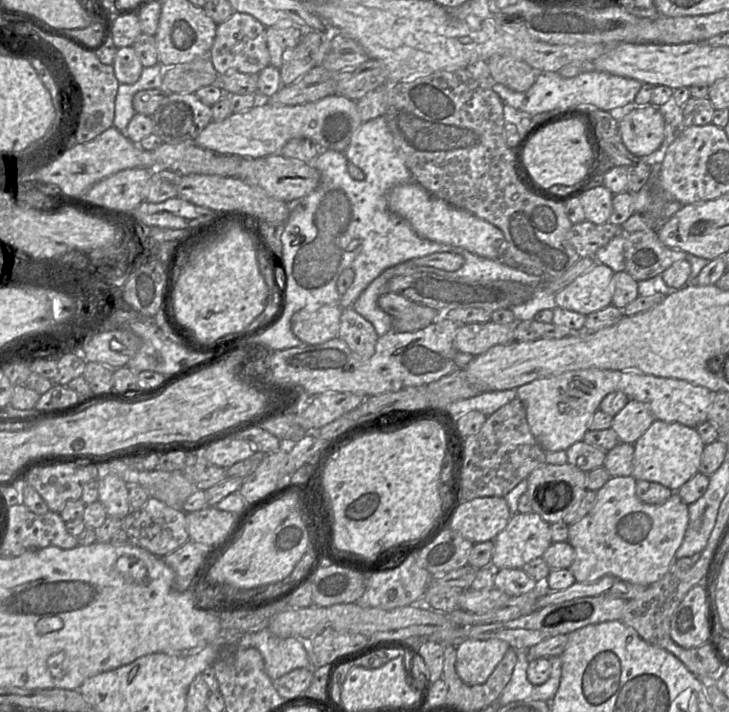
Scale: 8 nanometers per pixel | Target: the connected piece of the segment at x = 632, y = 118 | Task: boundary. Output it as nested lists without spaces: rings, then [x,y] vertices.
[[[651,103],[639,105],[618,122],[622,142],[637,157],[654,157],[666,136],[663,111]]]

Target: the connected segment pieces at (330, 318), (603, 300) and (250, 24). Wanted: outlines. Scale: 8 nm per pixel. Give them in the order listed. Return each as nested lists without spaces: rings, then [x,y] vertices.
[[[323,305],[317,310],[300,310],[291,318],[291,331],[307,345],[322,344],[338,337],[343,308]]]
[[[595,265],[555,293],[556,306],[587,316],[612,304],[614,272],[606,265]]]
[[[234,12],[226,21],[218,24],[216,37],[209,52],[219,75],[232,72],[258,74],[270,65],[266,29],[260,21],[245,13]]]

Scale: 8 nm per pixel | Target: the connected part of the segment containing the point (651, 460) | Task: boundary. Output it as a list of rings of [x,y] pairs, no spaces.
[[[656,419],[634,443],[632,476],[636,480],[660,483],[677,492],[683,484],[699,472],[704,447],[705,444],[696,428]]]

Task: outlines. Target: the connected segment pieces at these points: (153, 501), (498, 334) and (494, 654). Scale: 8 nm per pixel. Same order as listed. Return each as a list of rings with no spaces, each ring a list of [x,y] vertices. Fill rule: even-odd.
[[[149,497],[143,508],[131,511],[123,519],[123,529],[128,534],[129,543],[142,547],[159,557],[166,556],[189,540],[186,513],[153,497]]]
[[[469,323],[459,326],[454,339],[456,351],[478,356],[495,345],[515,341],[515,323]]]
[[[500,639],[463,641],[456,647],[458,676],[469,686],[484,684],[510,647]]]

